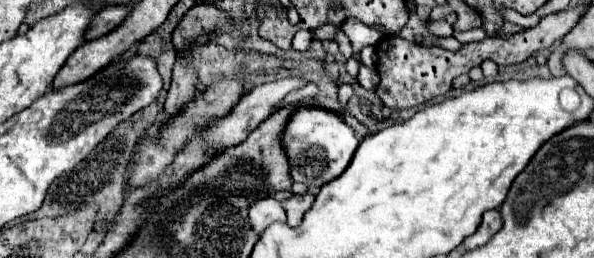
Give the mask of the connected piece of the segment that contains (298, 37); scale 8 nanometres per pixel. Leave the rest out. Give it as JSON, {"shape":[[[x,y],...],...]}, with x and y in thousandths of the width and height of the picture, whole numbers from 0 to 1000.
{"shape":[[[507,112],[500,120],[492,155],[492,186],[505,202],[515,198],[527,151],[527,132],[522,120]]]}

